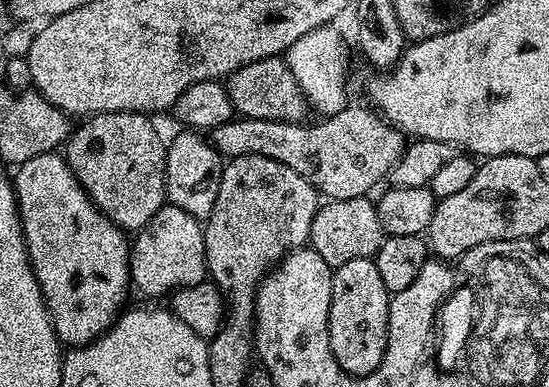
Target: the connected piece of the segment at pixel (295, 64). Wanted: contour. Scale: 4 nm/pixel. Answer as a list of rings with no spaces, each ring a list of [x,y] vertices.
[[[333,25],[321,26],[305,33],[286,51],[286,63],[311,107],[327,116],[338,113],[348,104],[346,99],[346,46]]]

